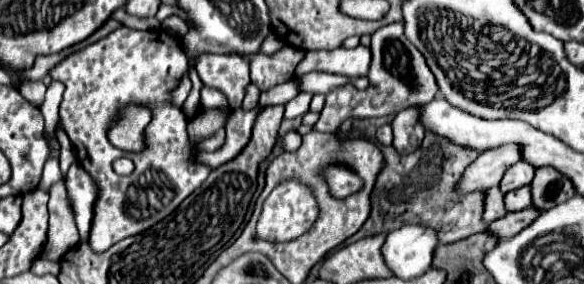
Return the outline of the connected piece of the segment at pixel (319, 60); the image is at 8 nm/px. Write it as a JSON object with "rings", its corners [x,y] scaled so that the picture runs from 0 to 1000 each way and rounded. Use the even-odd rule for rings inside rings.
{"rings":[[[613,158],[610,173],[568,173],[568,180],[524,180],[510,222],[503,264],[524,264],[531,250],[579,257],[592,271],[627,271],[634,229],[634,173]]]}

